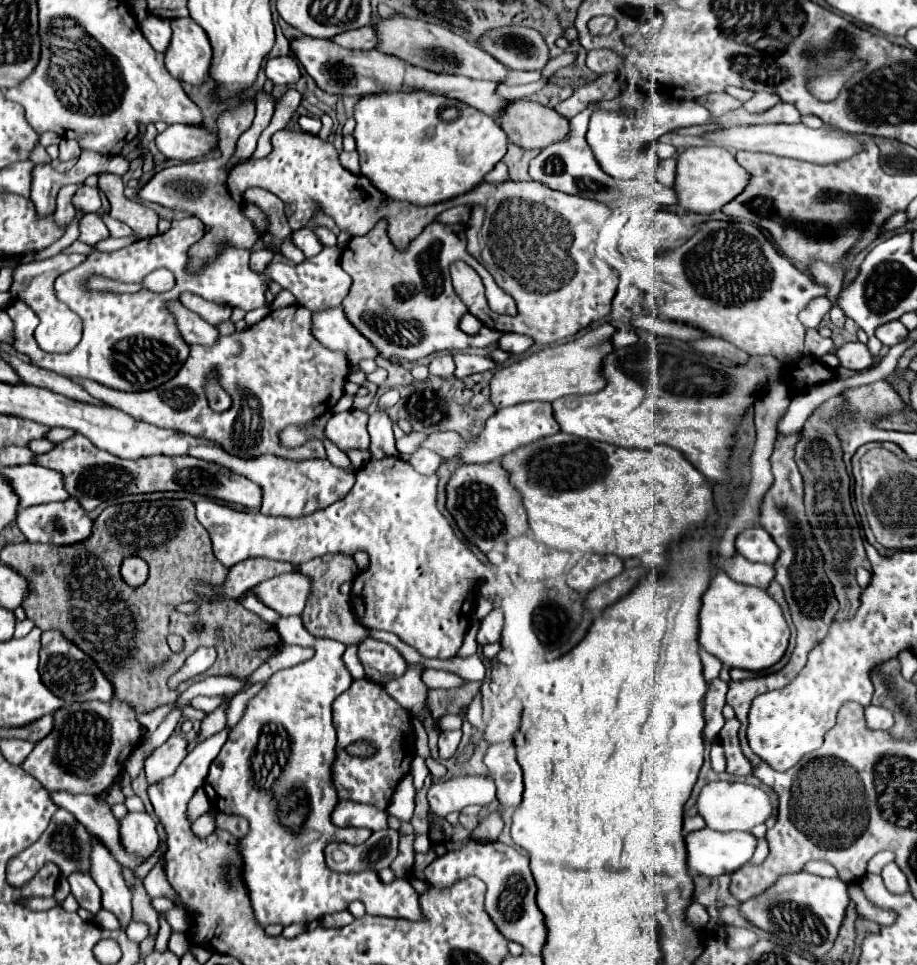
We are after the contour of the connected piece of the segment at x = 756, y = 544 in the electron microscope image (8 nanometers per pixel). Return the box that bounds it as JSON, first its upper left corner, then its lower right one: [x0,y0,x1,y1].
[736,528,778,564]

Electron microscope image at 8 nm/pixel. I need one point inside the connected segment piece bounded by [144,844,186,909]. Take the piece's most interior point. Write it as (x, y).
(155, 883)

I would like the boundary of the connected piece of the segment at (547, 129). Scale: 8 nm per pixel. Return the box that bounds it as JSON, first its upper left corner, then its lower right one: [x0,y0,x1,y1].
[498,102,570,150]

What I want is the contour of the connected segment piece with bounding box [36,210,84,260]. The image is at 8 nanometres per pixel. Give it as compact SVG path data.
M77 210L76 218L74 218L72 224L70 224L70 226L67 228L62 238L48 246L46 250L42 250L42 252L36 256L36 260L44 260L44 258L50 258L50 256L56 256L58 252L61 252L65 248L69 247L74 241L76 241L80 234L78 222L82 219L82 216L84 216L84 213L80 212L80 210Z

